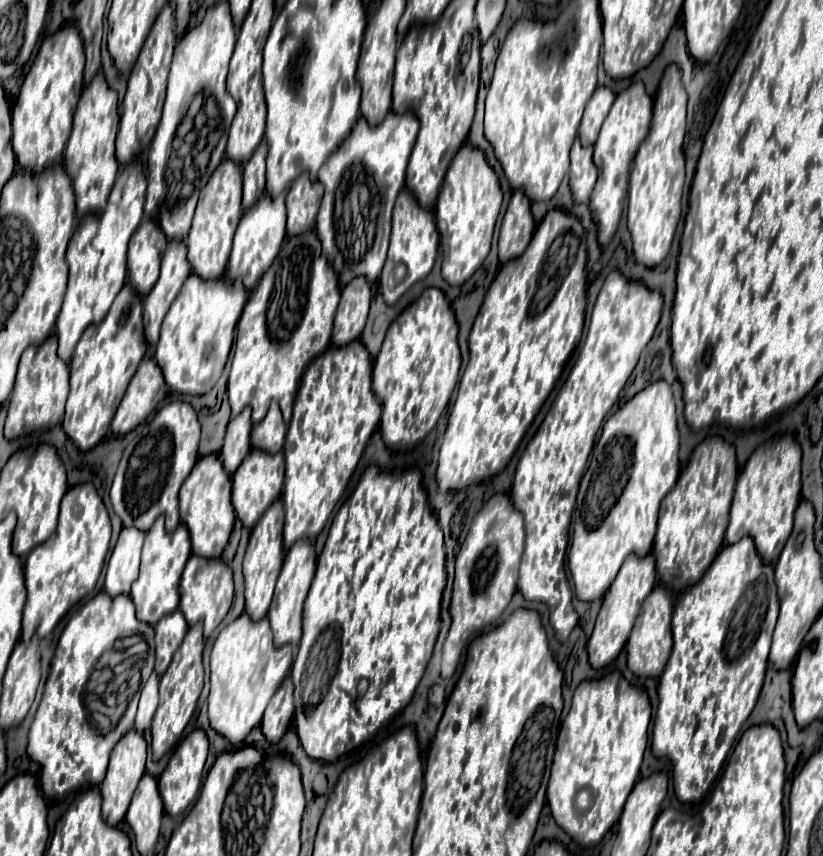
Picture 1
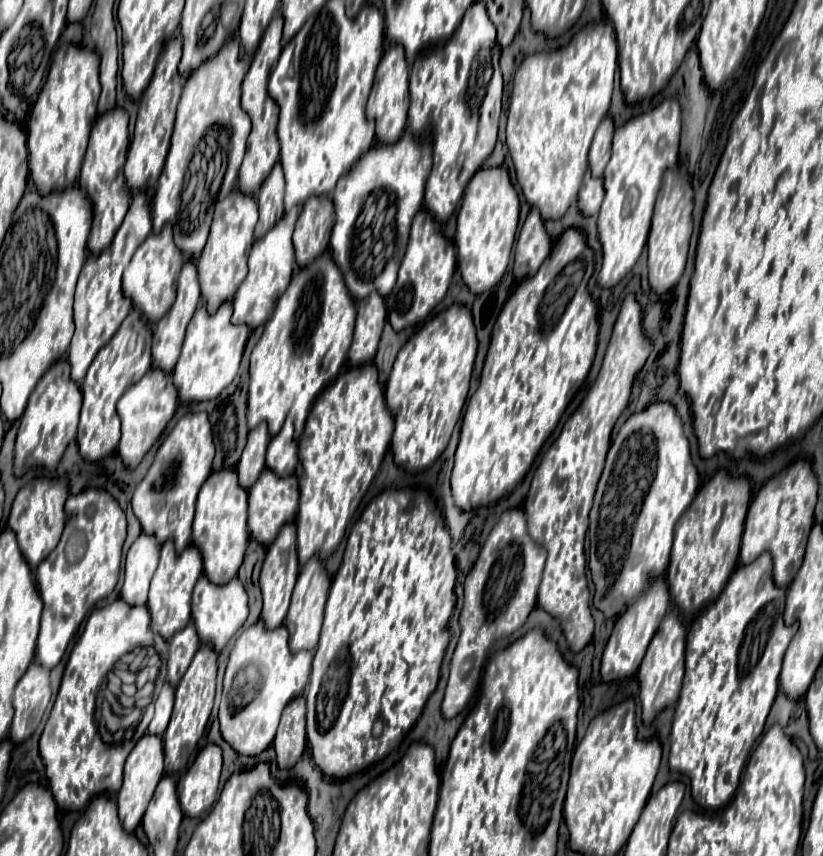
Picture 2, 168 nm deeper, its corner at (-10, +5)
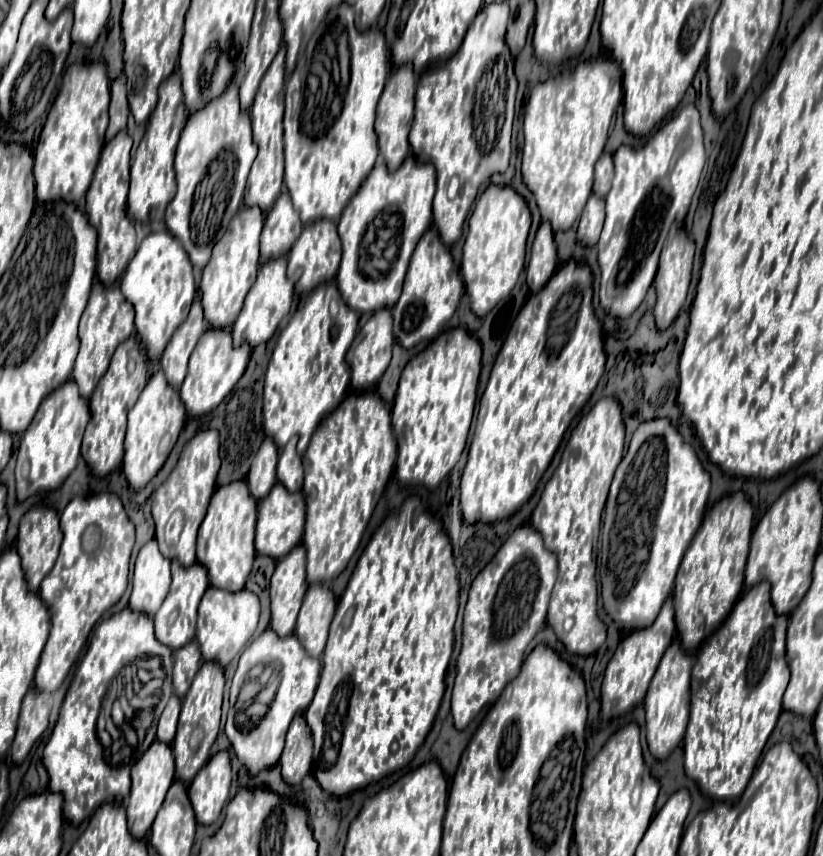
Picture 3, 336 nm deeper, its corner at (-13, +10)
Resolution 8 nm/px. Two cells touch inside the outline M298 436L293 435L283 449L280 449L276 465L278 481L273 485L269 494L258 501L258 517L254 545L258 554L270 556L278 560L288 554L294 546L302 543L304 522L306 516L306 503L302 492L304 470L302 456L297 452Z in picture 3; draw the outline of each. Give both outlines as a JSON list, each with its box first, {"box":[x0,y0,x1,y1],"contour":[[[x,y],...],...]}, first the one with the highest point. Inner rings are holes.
[{"box":[276,435,304,492],"contour":[[[293,435],[283,449],[280,449],[276,465],[278,481],[290,492],[302,491],[304,470],[302,456],[297,452],[298,436]]]},{"box":[254,481,306,560],"contour":[[[277,481],[269,494],[258,501],[258,517],[256,522],[256,533],[254,545],[258,554],[270,556],[278,560],[288,554],[294,546],[302,543],[304,533],[304,522],[306,516],[306,503],[304,492],[290,492]]]}]

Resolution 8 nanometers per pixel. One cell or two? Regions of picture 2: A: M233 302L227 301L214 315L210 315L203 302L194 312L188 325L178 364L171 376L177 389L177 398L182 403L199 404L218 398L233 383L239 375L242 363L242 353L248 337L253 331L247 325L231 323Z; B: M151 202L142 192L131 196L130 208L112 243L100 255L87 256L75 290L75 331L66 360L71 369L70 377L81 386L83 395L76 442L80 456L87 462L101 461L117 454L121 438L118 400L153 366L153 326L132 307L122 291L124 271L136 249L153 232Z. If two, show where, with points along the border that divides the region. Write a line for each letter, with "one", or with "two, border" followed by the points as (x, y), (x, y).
A: one
B: two, border (133, 309), (120, 323), (108, 341), (95, 354), (81, 385)

